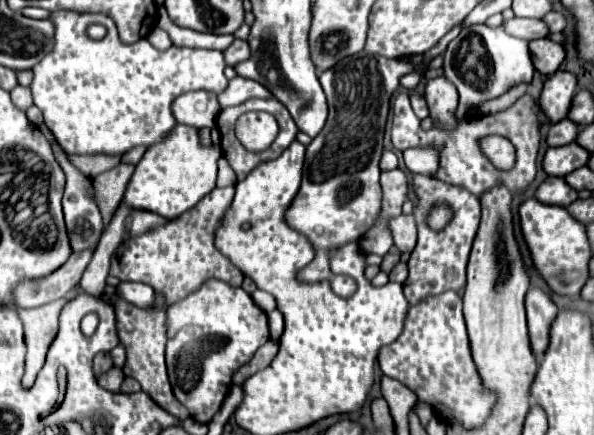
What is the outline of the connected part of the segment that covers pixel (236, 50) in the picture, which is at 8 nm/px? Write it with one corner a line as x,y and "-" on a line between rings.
236,38
222,54
224,54
226,64
228,64
228,66
234,66
234,64
246,60
246,56
250,56
250,46
248,46
246,40
238,40
238,38

